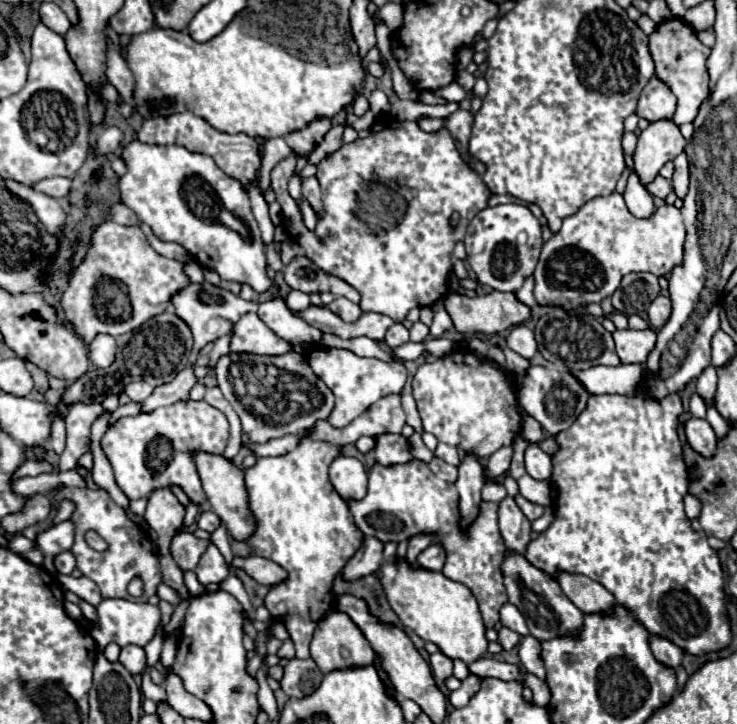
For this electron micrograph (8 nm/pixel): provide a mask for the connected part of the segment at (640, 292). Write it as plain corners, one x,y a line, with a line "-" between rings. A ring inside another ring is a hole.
630,273
622,279
612,295
614,309
624,315
644,315
650,303
658,297
658,277
652,273

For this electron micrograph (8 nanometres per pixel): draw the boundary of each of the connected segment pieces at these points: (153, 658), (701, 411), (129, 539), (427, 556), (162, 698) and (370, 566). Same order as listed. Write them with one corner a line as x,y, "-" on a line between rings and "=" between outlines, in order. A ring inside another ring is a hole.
160,625
158,631
156,631
156,635
154,635
154,639
144,647
146,657
148,657
148,665
154,665
154,663
160,659
160,649
162,649
162,631
164,631
164,627
=
694,393
690,397
690,413
694,417
704,417
706,415
706,403
702,403
702,397
698,393
=
58,487
58,489
54,489
52,497
54,497
56,509
62,505
64,499
74,503
74,513
72,513
70,521
76,525
76,541
70,551
76,557
76,567
82,571
84,577
92,579
100,587
100,593
104,599
106,597
122,597
128,601
148,601
148,597
156,595
156,587
162,581
162,575
158,569
158,557
154,553
154,545
148,539
148,535
142,533
142,529
126,515
126,511
112,501
108,491
-
88,529
94,529
108,543
106,551
100,553
100,551
94,551
86,545
84,533
-
134,577
140,577
144,581
144,593
140,597
132,597
128,593
128,583
=
434,541
430,547
426,547
418,559
416,559
416,565
418,567
424,567
424,569
432,569
432,571
440,571
444,567
444,561
446,561
446,553
442,551
442,545
438,541
=
148,669
142,673
142,687
140,687
140,691
142,691
142,695
146,699
152,699
154,703
166,703
166,691
164,691
164,687
152,683
=
366,537
362,547
356,551
356,555
346,563
346,567
342,569
344,579
348,581
356,581
364,575
376,573
382,565
382,555
384,553
384,543
380,539
374,537

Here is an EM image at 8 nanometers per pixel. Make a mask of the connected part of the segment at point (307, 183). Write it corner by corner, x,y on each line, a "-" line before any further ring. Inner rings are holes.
308,177
302,181
302,195
310,201
310,205
314,207
314,211
320,215
322,213
322,205
320,205
320,185
316,177

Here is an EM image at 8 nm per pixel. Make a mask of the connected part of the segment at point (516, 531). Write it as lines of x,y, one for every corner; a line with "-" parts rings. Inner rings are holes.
506,497
498,505
498,525
508,551
524,553
530,541
530,521
524,517
514,497

